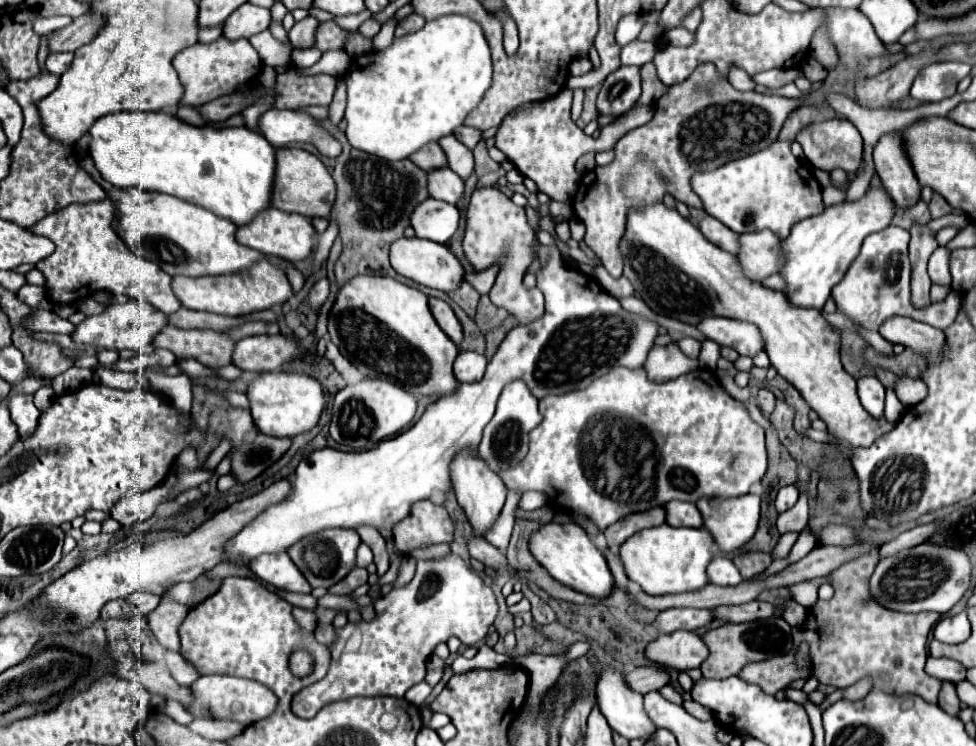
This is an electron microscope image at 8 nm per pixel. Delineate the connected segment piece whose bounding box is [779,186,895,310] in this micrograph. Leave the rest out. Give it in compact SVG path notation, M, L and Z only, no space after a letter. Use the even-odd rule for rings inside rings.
M869 186L861 200L829 206L823 214L797 222L791 228L791 234L781 242L785 264L779 274L785 280L783 292L787 300L793 306L821 310L831 294L831 288L841 280L851 262L857 258L865 236L887 228L893 212L895 204L887 192L883 188ZM827 220L835 220L835 224L827 224Z

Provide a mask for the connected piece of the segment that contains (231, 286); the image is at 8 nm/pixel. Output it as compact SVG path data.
M271 262L255 264L239 276L205 276L205 278L173 278L173 292L179 302L189 310L205 310L223 316L249 316L253 312L269 310L273 306L283 306L293 298L293 288L281 268L275 268Z

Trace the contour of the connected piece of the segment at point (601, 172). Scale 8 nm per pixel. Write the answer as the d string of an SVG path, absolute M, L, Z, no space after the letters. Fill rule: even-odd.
M711 62L699 64L687 80L673 84L655 102L653 120L627 132L615 146L615 160L609 166L595 166L591 174L585 174L573 198L573 210L587 226L583 240L599 256L607 272L613 278L621 276L619 240L631 208L661 202L665 192L691 208L703 208L701 198L691 190L689 178L699 166L713 166L713 160L719 158L719 152L713 150L731 150L731 160L763 150L777 138L785 118L801 100L805 98L739 92L727 80L719 80L717 68ZM659 174L667 182L661 182Z

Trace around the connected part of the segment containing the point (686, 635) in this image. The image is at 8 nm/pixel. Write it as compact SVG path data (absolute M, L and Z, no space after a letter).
M677 630L673 634L665 634L653 640L647 646L645 654L651 662L659 666L687 670L699 668L707 660L709 648L699 634L689 630Z

